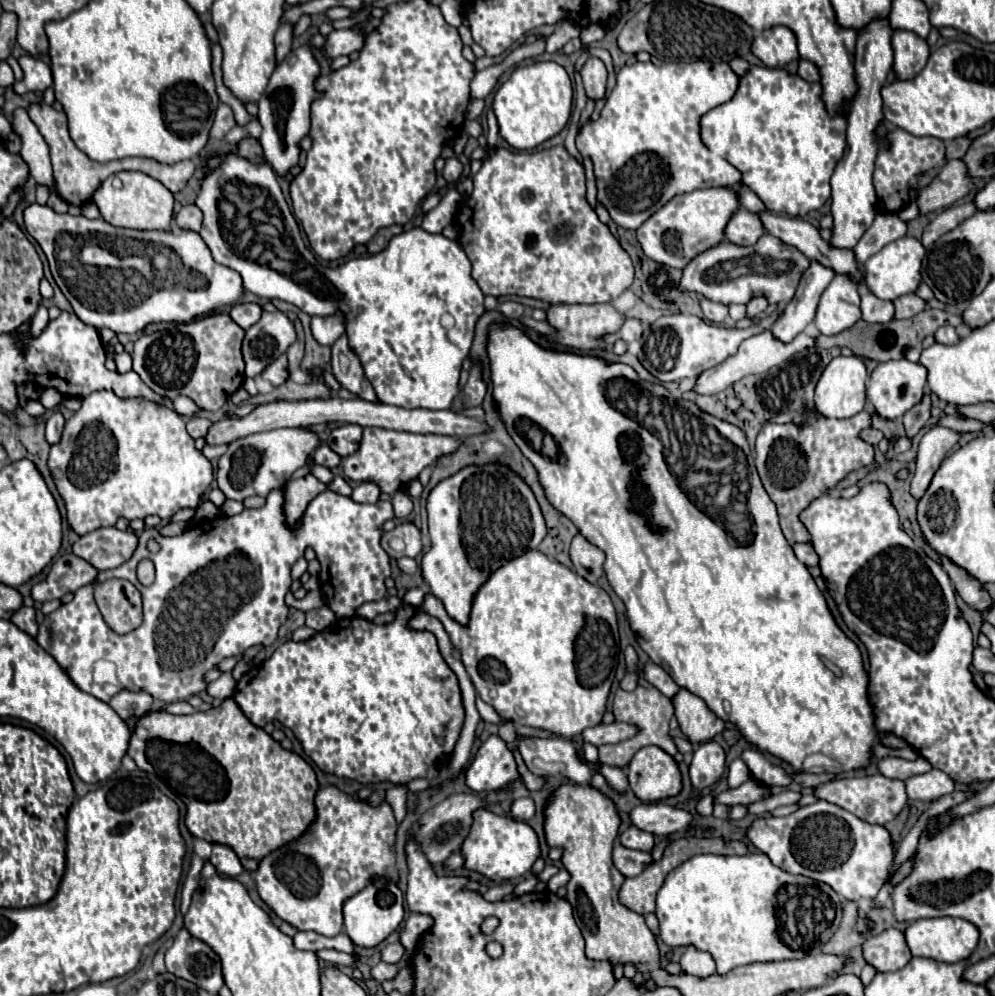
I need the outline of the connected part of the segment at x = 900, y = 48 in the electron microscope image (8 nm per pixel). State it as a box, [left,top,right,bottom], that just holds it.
[892,31,930,81]

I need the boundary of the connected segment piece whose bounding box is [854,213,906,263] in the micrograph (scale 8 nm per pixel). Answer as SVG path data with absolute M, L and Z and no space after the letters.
M878 213L874 223L866 229L862 239L854 247L856 259L860 259L860 263L864 263L868 257L878 253L884 245L888 245L904 235L906 235L904 221L900 221L896 215L890 215L890 213Z

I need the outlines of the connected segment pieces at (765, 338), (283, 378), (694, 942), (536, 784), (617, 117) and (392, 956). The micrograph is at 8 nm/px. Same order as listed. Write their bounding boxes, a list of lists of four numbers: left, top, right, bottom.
[[694,331,814,395],[262,355,288,385],[656,855,842,973],[514,752,545,792],[576,61,740,229],[380,941,404,963]]

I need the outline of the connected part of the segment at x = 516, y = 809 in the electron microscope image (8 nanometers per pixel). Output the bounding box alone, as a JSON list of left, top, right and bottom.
[510,797,536,821]

